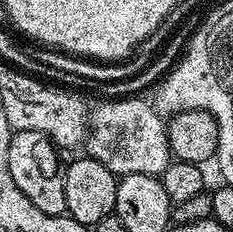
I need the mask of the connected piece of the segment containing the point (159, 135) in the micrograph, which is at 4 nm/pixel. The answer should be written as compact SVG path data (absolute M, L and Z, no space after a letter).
M141 96L109 98L90 111L86 153L119 178L133 174L160 177L172 161L166 121L157 108L145 100Z

